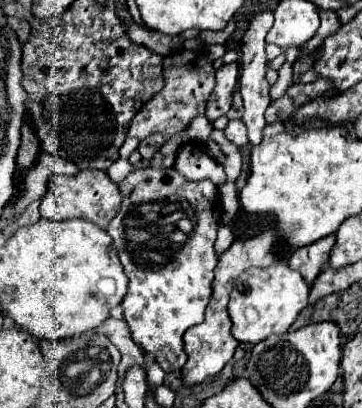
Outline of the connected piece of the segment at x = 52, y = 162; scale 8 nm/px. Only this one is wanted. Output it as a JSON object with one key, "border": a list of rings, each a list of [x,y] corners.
{"border":[[[40,153],[38,161],[30,167],[30,171],[24,177],[24,191],[22,197],[16,201],[16,211],[22,213],[32,201],[44,197],[46,185],[52,175],[62,173],[62,175],[76,175],[78,169],[70,161],[64,161],[62,157],[54,157],[50,153]]]}

